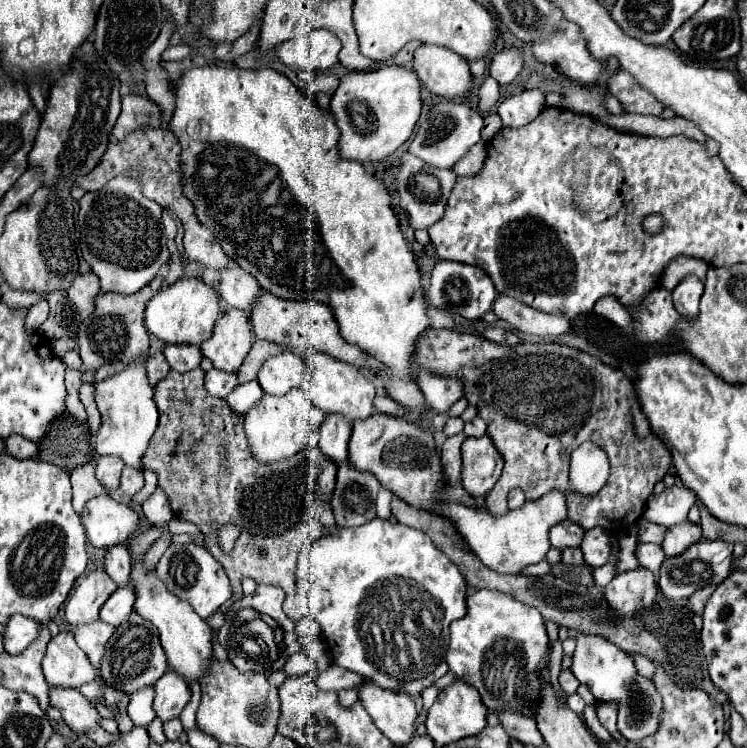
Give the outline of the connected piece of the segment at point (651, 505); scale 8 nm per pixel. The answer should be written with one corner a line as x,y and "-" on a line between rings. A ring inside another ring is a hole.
675,484
673,488
665,488
661,494
653,494
647,500
643,518
647,518
653,524
671,528
687,520
687,512
693,504
695,496
691,496
691,492
685,486

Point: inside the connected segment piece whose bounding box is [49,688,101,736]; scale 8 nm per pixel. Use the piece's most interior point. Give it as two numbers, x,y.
79,713

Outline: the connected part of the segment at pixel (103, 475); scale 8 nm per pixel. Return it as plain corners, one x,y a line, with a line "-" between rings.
101,456
97,462
97,480
111,492
119,490
119,478
125,464
119,456

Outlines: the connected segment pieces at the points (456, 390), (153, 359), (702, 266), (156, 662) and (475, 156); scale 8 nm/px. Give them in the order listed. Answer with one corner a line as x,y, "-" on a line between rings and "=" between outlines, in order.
419,372
415,384
425,398
427,410
433,414
445,414
461,398
461,384
457,380
443,380
431,376
431,372
=
157,352
155,356
149,356
147,360
147,378
149,378
149,384
151,388
155,388
169,372
169,364
165,360
165,356
161,352
=
675,256
663,270
661,276
661,286
667,290
673,290
675,284
679,284
681,278
685,278
687,274
695,274
701,280
705,280
705,270
709,264
705,264
703,260
691,258
691,256
=
131,612
129,620
121,624
109,640
105,660
103,660
103,676
107,684
119,688
127,694
133,694
141,688
153,686
167,670
167,662
163,660
163,648
159,644
159,632
149,620
143,620
137,612
=
479,142
479,144
475,144
475,146
467,152
467,156
463,156
451,170
453,170
457,176
463,176
463,178
467,178
467,176
475,176
475,174
483,168
485,156
487,156
487,152
485,152
485,144

